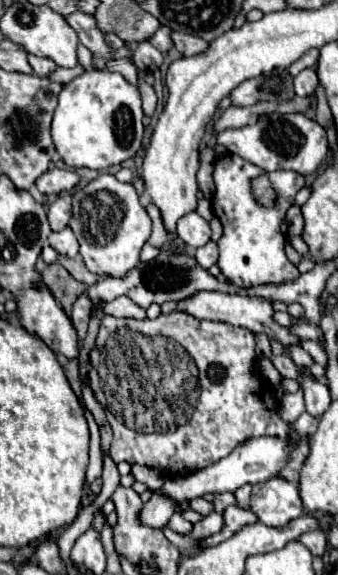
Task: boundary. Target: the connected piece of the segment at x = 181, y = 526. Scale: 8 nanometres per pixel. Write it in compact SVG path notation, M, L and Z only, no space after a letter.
M176 511L176 513L170 517L170 521L168 521L168 527L170 527L172 531L180 533L180 535L186 535L186 533L190 533L190 531L192 531L192 523L188 523L186 519L182 519L180 511Z

